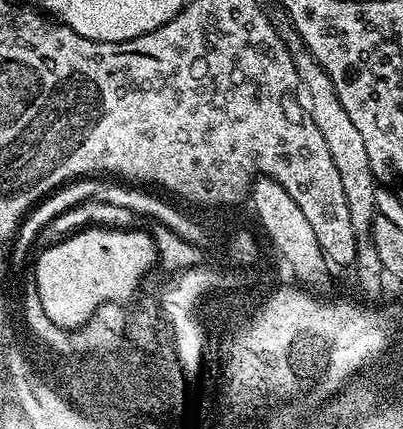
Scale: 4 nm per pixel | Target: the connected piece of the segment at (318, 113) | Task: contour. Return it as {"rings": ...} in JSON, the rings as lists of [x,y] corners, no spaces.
{"rings":[[[283,19],[278,22],[279,37],[287,44],[291,58],[297,71],[297,103],[301,103],[303,116],[316,125],[317,131],[325,139],[325,147],[329,147],[329,159],[333,159],[337,171],[341,175],[341,188],[345,191],[345,203],[349,203],[349,220],[353,222],[355,244],[357,252],[353,271],[359,280],[359,289],[369,296],[375,297],[383,289],[385,274],[381,267],[381,259],[377,259],[377,247],[371,242],[371,224],[377,216],[375,212],[375,191],[377,182],[375,173],[369,167],[369,155],[365,151],[365,143],[357,131],[357,127],[350,121],[345,107],[341,107],[341,99],[337,99],[337,91],[333,87],[333,79],[317,63],[317,59],[304,47],[299,32],[290,21]]]}

